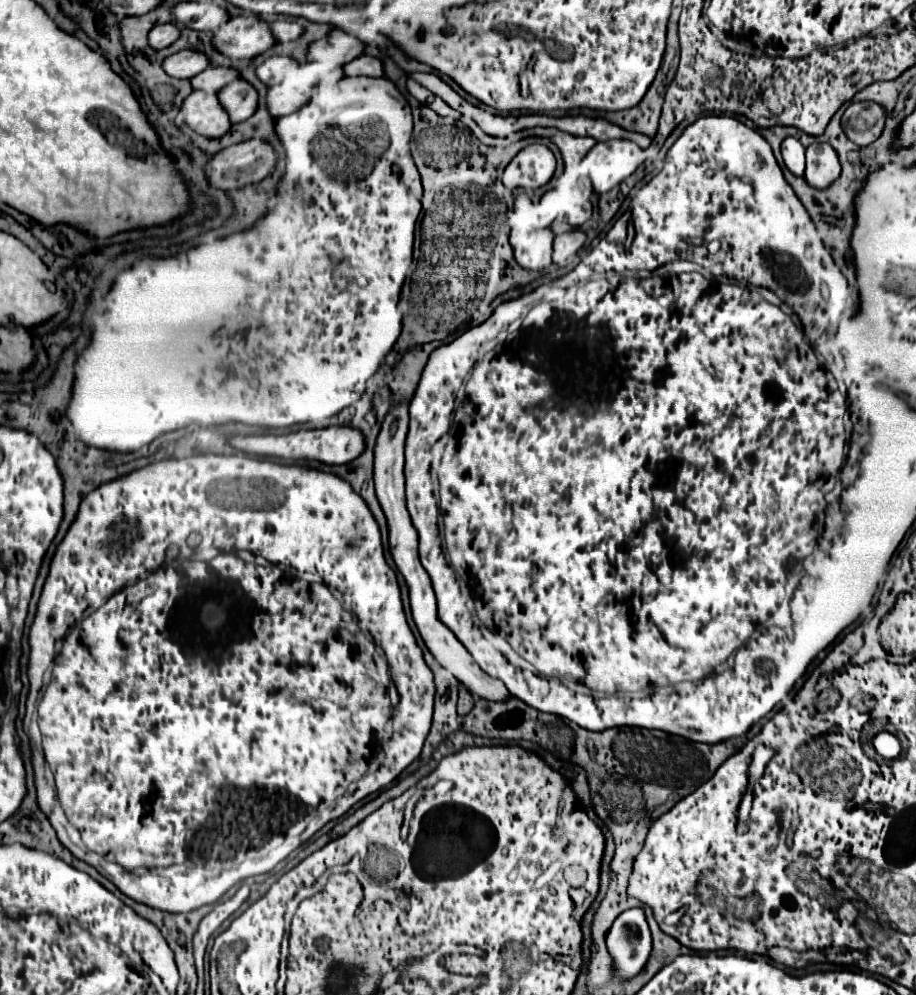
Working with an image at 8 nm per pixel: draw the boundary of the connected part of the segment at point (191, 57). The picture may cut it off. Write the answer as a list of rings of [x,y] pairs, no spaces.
[[[180,50],[164,60],[164,70],[174,78],[194,78],[210,64],[208,56],[198,50]]]

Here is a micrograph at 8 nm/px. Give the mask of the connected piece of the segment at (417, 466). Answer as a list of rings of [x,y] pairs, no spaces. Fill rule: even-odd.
[[[708,114],[690,124],[676,140],[676,144],[670,148],[670,158],[664,164],[662,172],[654,176],[642,190],[638,190],[638,194],[641,195],[637,195],[637,199],[649,199],[649,214],[634,214],[634,218],[646,218],[649,224],[634,226],[636,238],[631,249],[626,251],[624,246],[628,222],[631,220],[631,213],[627,211],[598,244],[588,251],[574,270],[564,277],[539,286],[530,294],[500,304],[484,323],[468,329],[468,332],[464,332],[454,342],[444,344],[430,354],[430,360],[422,372],[420,384],[410,404],[410,430],[406,438],[404,466],[406,506],[412,524],[418,532],[420,562],[428,572],[432,588],[436,592],[440,622],[456,634],[456,638],[466,646],[466,650],[474,656],[474,660],[484,672],[488,672],[494,678],[500,678],[506,684],[512,696],[524,700],[540,712],[550,712],[568,718],[586,730],[600,732],[616,726],[638,726],[676,734],[694,742],[718,744],[722,740],[746,734],[750,726],[764,718],[792,690],[794,682],[806,672],[798,670],[798,674],[794,674],[794,670],[786,670],[786,664],[782,664],[782,650],[786,650],[786,642],[790,642],[790,636],[784,630],[774,628],[776,632],[770,632],[768,628],[756,640],[750,640],[750,636],[760,626],[764,626],[770,614],[778,610],[780,602],[784,600],[786,562],[790,560],[792,542],[798,530],[810,530],[810,526],[814,526],[814,518],[818,518],[818,514],[826,510],[824,496],[836,484],[836,474],[846,444],[846,406],[842,404],[842,394],[838,392],[834,376],[820,364],[818,358],[814,358],[812,346],[804,340],[804,332],[796,328],[792,318],[786,316],[778,306],[766,302],[750,286],[768,288],[774,294],[778,294],[786,304],[790,304],[790,298],[794,298],[794,286],[798,286],[798,282],[806,282],[806,290],[814,294],[814,290],[826,290],[826,286],[834,286],[834,282],[838,282],[838,278],[844,278],[844,274],[836,268],[832,256],[824,248],[814,224],[810,222],[810,216],[806,214],[806,208],[802,206],[802,202],[798,202],[798,196],[794,194],[790,184],[786,184],[770,144],[756,130],[748,128],[746,124],[732,117]],[[686,236],[704,238],[704,242],[702,246],[686,244],[682,242],[682,238]],[[706,240],[718,240],[720,250],[716,254],[710,254],[706,250]],[[682,258],[708,268],[718,278],[724,276],[734,282],[706,280],[698,272],[664,274],[650,278],[632,275],[632,268],[656,270],[658,266]],[[530,346],[542,352],[544,356],[536,356],[534,352],[530,352]],[[456,398],[462,402],[462,406],[456,410],[450,440],[444,448],[440,468],[434,475],[430,468],[433,462],[430,448],[442,434],[446,434]],[[439,494],[439,514],[442,512],[444,530],[443,536],[439,531],[438,538],[436,500],[439,508]],[[454,572],[462,574],[462,580],[466,582],[470,596],[474,600],[478,620],[484,626],[496,626],[500,636],[506,638],[512,649],[524,660],[528,660],[536,668],[536,672],[514,668],[482,636],[480,628],[472,622],[468,606],[460,598],[460,588],[456,584]],[[732,654],[736,654],[732,668],[720,668],[724,662],[728,662]]]

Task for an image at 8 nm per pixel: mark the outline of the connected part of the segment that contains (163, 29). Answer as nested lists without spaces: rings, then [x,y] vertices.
[[[174,22],[154,26],[154,28],[150,30],[150,34],[148,34],[148,42],[150,42],[150,46],[156,48],[156,50],[174,44],[178,38],[180,38],[180,28],[178,28]]]

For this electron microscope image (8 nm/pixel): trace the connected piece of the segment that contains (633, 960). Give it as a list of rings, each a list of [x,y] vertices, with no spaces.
[[[630,908],[622,912],[614,920],[606,936],[606,946],[610,956],[614,958],[616,976],[618,978],[636,976],[644,968],[652,948],[652,936],[644,910]]]

